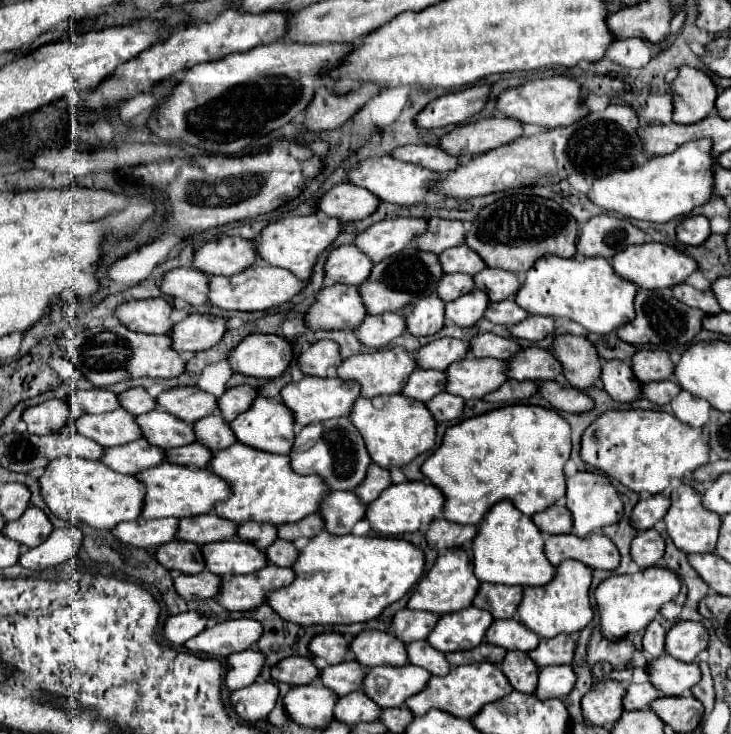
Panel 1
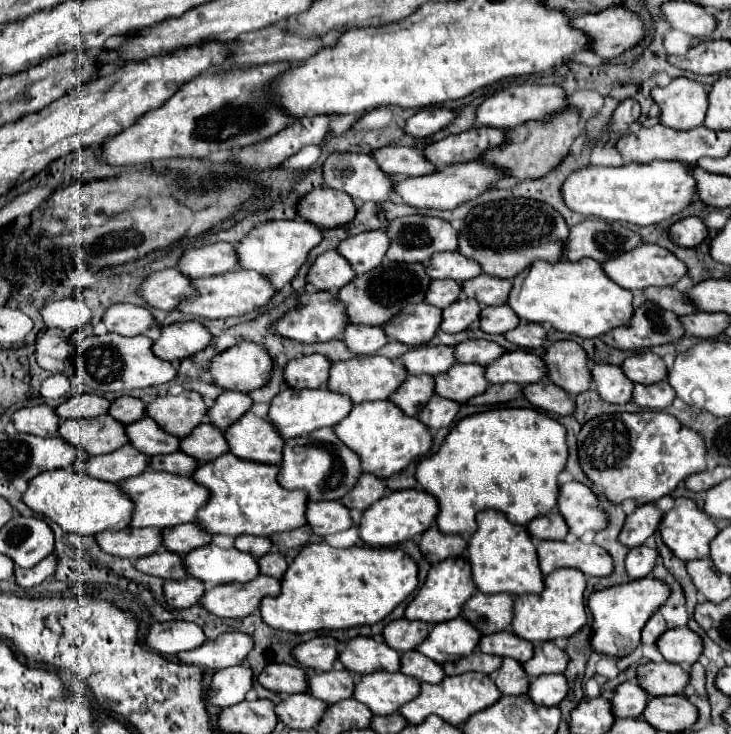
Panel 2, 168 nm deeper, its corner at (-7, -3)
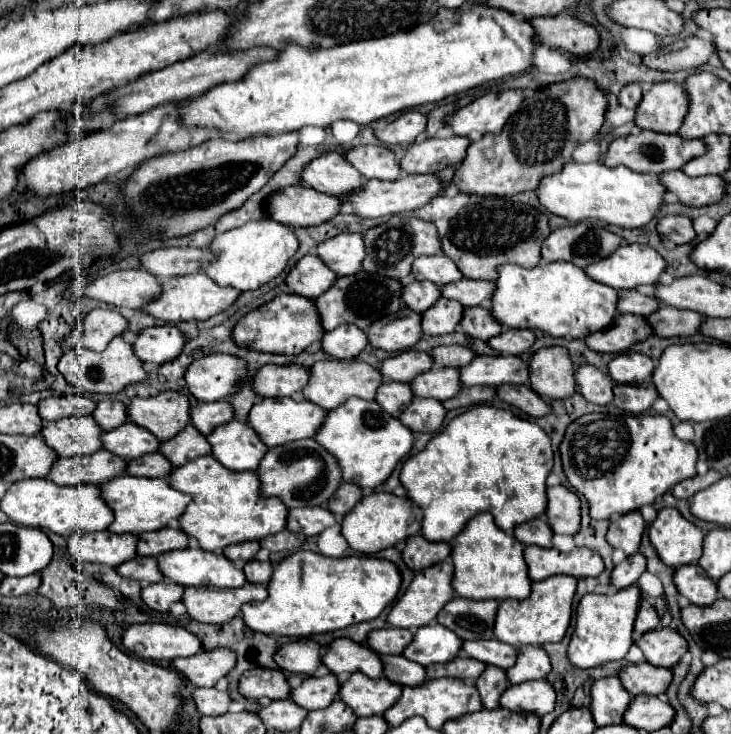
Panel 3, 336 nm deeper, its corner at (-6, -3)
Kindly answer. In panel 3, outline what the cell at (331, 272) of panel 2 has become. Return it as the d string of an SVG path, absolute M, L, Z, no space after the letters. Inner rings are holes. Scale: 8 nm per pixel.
M305 255L299 259L299 263L289 271L285 283L303 297L317 299L323 295L333 283L335 283L335 273L317 257L317 255Z

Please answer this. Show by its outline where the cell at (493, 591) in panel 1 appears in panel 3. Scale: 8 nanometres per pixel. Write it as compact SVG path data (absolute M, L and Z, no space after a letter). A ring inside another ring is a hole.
M455 597L449 601L437 617L437 623L455 631L463 641L467 639L493 639L493 627L497 617L499 601L485 599L461 599Z

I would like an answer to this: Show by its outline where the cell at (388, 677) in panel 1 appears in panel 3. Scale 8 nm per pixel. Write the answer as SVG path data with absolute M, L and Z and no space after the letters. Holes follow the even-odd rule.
M353 673L349 677L349 681L341 683L341 691L339 697L355 711L357 717L371 717L371 715L383 715L389 707L393 707L397 703L397 699L401 697L401 685L397 683L389 683L389 679L371 679L363 673Z

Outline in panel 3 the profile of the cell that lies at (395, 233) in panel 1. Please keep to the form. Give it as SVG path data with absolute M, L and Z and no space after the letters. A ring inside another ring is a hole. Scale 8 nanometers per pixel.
M361 233L337 235L337 239L327 239L315 251L329 269L341 275L355 275L361 271L365 259L365 239Z

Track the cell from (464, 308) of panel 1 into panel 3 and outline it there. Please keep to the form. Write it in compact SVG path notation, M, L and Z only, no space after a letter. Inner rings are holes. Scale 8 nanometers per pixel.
M441 297L429 311L423 313L423 333L427 335L445 335L451 333L463 315L463 305Z

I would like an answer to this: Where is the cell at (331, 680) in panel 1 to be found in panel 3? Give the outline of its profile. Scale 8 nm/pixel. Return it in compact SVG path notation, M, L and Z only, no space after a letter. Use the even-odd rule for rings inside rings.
M333 673L325 677L307 677L297 689L291 691L291 699L295 699L295 703L305 707L307 711L325 709L329 707L329 703L333 703L339 689L341 683Z

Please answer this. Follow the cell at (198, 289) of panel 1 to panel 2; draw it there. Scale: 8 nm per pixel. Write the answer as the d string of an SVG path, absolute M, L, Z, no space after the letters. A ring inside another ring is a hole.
M162 269L150 273L136 293L146 301L148 307L172 311L182 299L192 297L196 289L190 285L190 279L180 275L178 269Z

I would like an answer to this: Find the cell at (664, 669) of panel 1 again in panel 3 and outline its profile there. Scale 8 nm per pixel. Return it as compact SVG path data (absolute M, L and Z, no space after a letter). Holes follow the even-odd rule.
M645 661L641 665L623 667L619 671L619 679L631 695L641 695L641 693L661 695L671 685L673 673L671 673L671 669L655 667Z

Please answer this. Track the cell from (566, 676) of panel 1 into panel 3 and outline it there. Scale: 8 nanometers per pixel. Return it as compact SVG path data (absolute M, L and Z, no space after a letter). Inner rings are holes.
M547 679L511 685L509 691L505 691L505 695L501 697L501 707L517 713L551 713L555 709L553 685L549 685Z

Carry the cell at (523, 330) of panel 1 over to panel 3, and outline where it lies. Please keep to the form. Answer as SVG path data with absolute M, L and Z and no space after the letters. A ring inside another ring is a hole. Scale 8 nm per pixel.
M505 329L501 335L489 339L489 345L505 355L521 355L523 351L529 351L535 343L535 331L525 329Z

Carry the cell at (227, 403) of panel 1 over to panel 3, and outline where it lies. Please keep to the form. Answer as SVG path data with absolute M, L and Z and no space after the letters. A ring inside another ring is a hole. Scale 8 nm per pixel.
M227 399L211 401L211 403L201 403L193 413L191 413L191 423L203 433L209 435L215 427L229 423L235 417L233 405Z

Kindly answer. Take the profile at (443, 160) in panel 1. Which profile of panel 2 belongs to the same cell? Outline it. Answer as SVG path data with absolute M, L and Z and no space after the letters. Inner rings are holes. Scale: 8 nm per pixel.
M382 147L372 151L372 157L392 177L418 177L434 171L434 165L414 147Z

